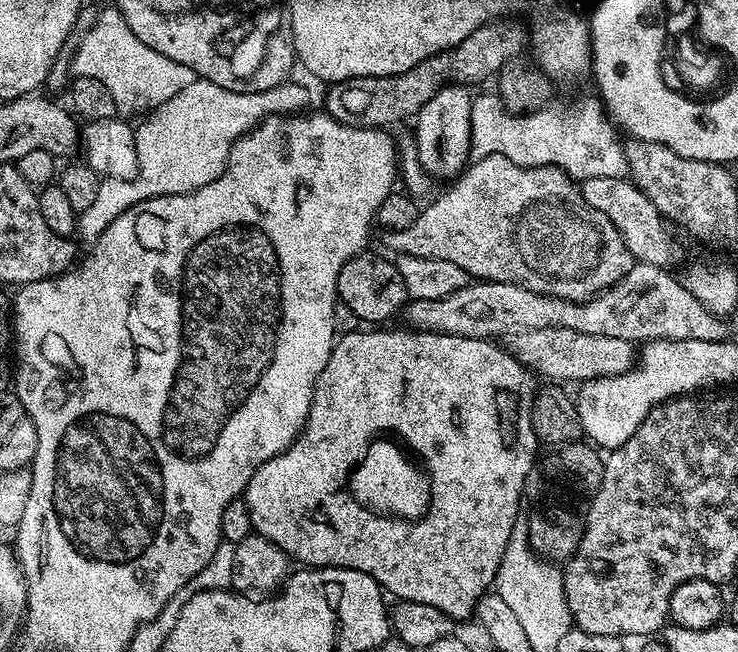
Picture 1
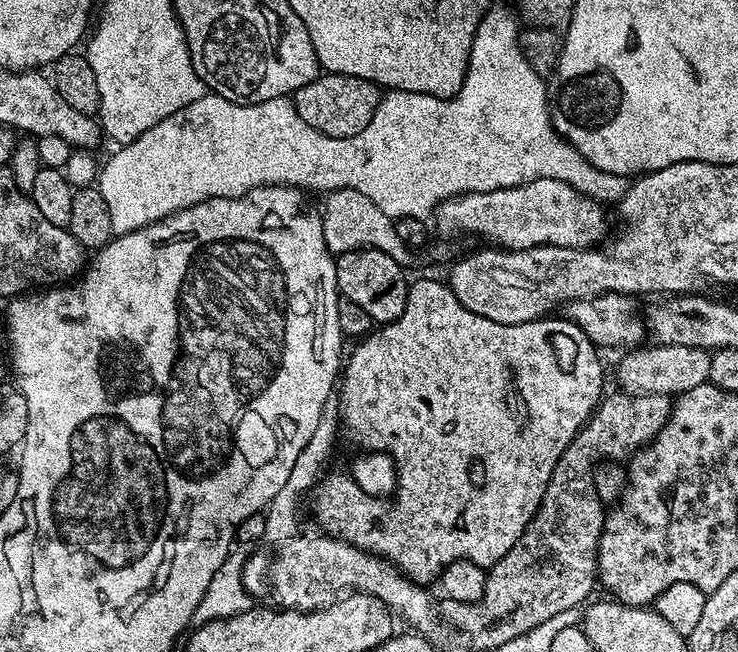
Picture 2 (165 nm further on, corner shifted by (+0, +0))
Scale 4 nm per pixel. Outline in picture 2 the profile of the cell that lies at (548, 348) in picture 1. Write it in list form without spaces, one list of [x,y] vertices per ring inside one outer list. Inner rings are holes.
[[[651,343],[650,348],[636,346],[625,351],[620,365],[616,368],[616,376],[620,379],[619,387],[634,396],[646,394],[662,394],[673,398],[686,390],[694,390],[694,386],[709,383],[708,375],[712,358],[707,348],[691,348],[677,344]],[[628,352],[628,353],[627,353]]]

